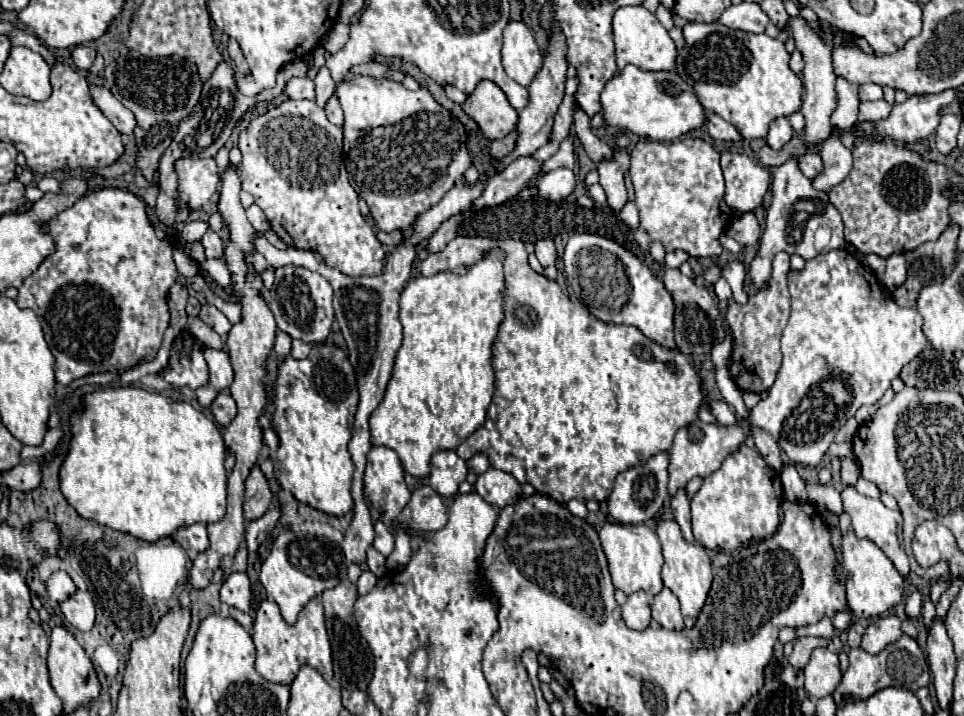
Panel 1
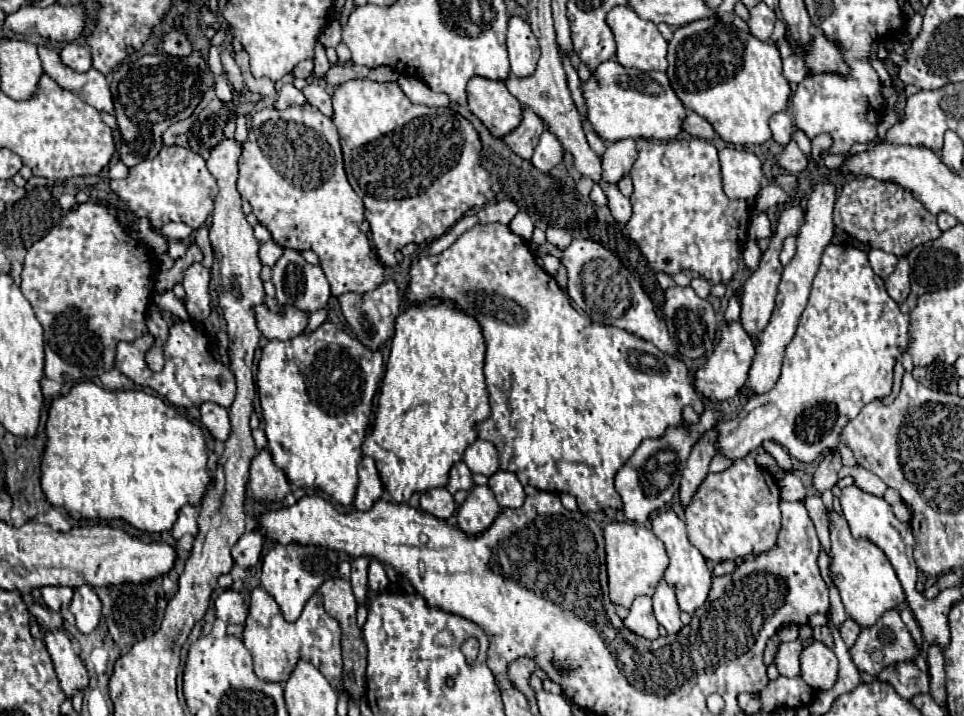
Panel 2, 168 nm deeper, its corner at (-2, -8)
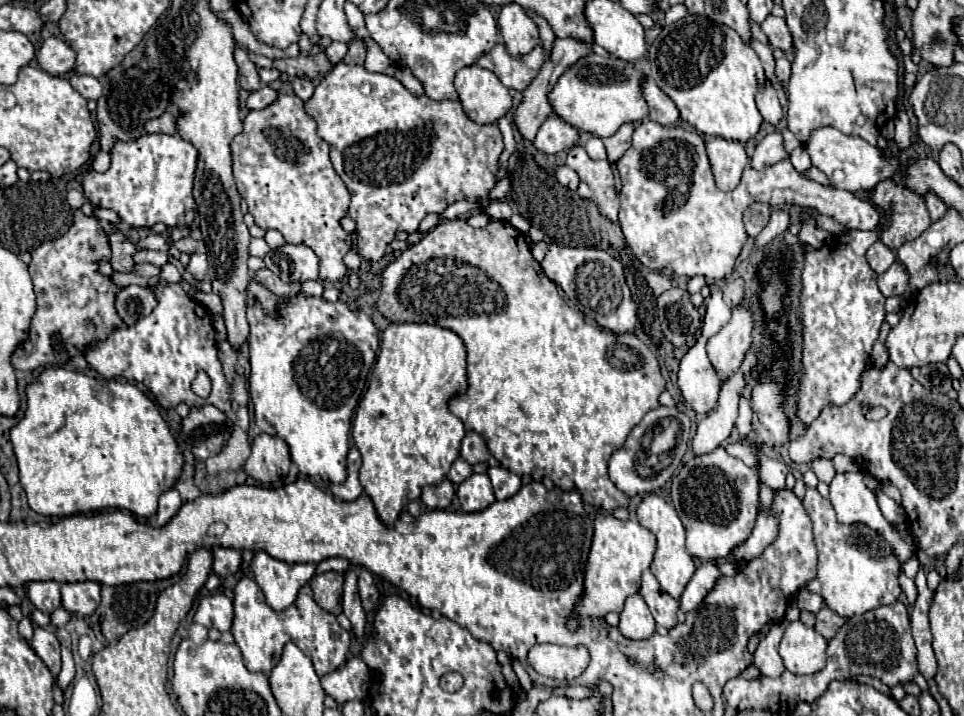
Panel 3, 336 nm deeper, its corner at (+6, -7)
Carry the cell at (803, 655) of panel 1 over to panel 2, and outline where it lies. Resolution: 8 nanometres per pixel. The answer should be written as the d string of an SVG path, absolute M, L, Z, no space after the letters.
M796 639L796 641L788 641L788 643L780 643L778 645L778 653L774 657L774 663L780 671L780 675L784 677L796 677L800 673L800 651L806 643Z

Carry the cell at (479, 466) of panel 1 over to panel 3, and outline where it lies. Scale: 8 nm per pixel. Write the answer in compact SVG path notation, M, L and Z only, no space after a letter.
M466 432L464 440L462 440L462 450L460 456L468 462L468 464L488 464L488 466L496 466L498 462L494 460L494 456L490 454L486 442L482 440L482 436L478 436L476 432Z

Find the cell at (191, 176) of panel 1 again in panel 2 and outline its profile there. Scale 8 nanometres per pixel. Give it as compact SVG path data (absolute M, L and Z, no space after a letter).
M162 145L158 157L130 167L126 179L110 181L110 189L136 217L146 217L154 229L170 221L182 221L198 229L210 215L218 191L204 157L178 145Z

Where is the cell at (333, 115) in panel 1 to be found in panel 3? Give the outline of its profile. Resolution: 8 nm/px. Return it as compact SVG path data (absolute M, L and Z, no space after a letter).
M296 78L292 82L292 88L294 88L296 96L300 100L304 100L304 102L308 102L312 98L312 94L314 94L314 84L310 80L306 80L306 78Z

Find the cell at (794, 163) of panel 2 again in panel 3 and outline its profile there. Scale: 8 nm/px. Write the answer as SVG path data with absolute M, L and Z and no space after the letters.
M772 132L768 134L758 146L756 146L756 152L752 156L752 168L756 170L762 170L766 166L772 166L780 160L788 158L788 152L784 148L784 140L782 140L782 134L780 132Z

